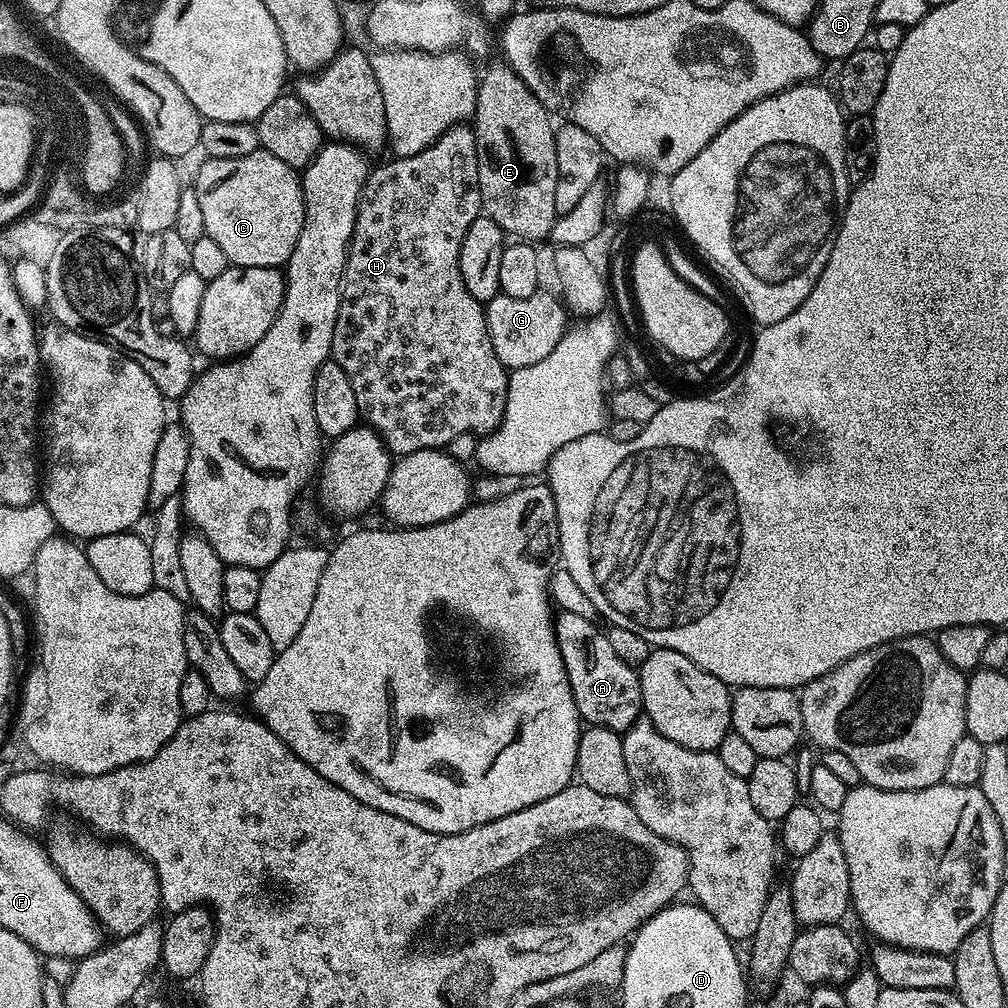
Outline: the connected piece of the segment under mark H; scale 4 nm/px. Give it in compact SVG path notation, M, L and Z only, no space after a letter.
M467 123L455 124L453 128L443 132L426 150L413 156L401 156L389 161L389 164L384 164L381 168L373 167L369 171L364 189L360 191L354 234L348 244L344 278L340 281L340 305L338 318L334 322L331 359L335 360L338 366L342 366L342 370L346 370L346 378L350 378L350 387L354 389L354 399L358 402L360 420L384 439L393 457L399 458L414 450L443 449L458 434L472 432L477 438L483 438L495 428L499 428L506 410L510 372L504 367L498 354L494 354L494 346L490 342L484 317L485 305L476 300L474 294L470 294L470 290L466 290L466 282L462 282L460 269L462 238L466 238L466 230L470 230L470 222L474 222L482 215L475 131Z

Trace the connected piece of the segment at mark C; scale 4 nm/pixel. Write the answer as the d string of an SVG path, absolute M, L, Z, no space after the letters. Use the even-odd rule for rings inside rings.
M263 150L246 154L246 158L208 158L196 172L194 187L202 218L206 218L205 236L214 238L225 252L229 265L238 268L280 268L287 265L290 254L302 234L304 221L304 185L297 169L286 166L282 158Z

